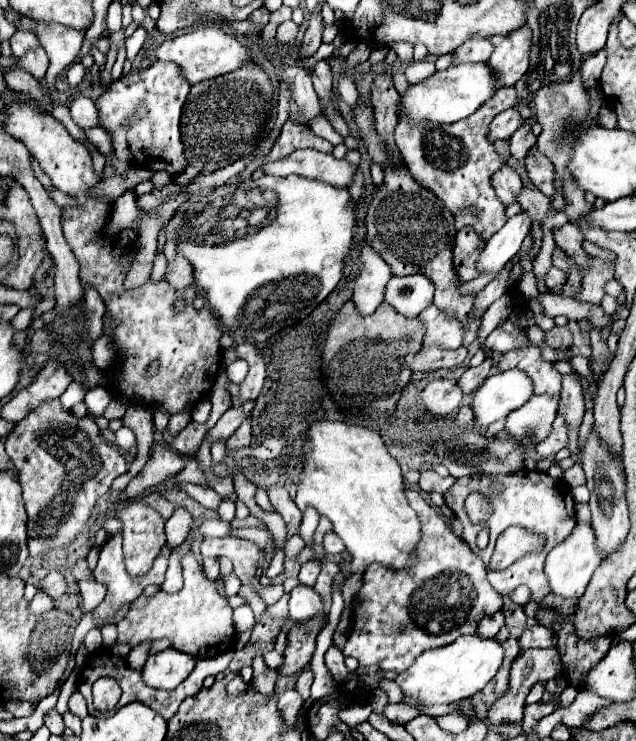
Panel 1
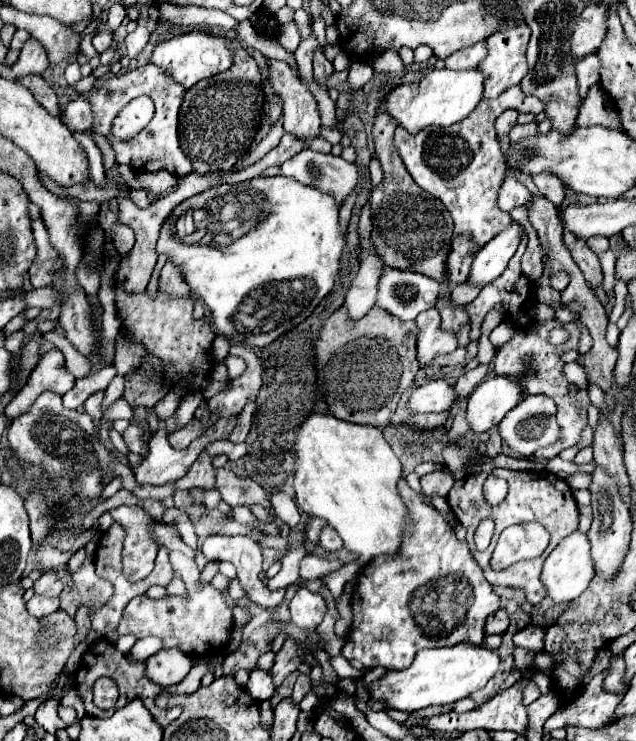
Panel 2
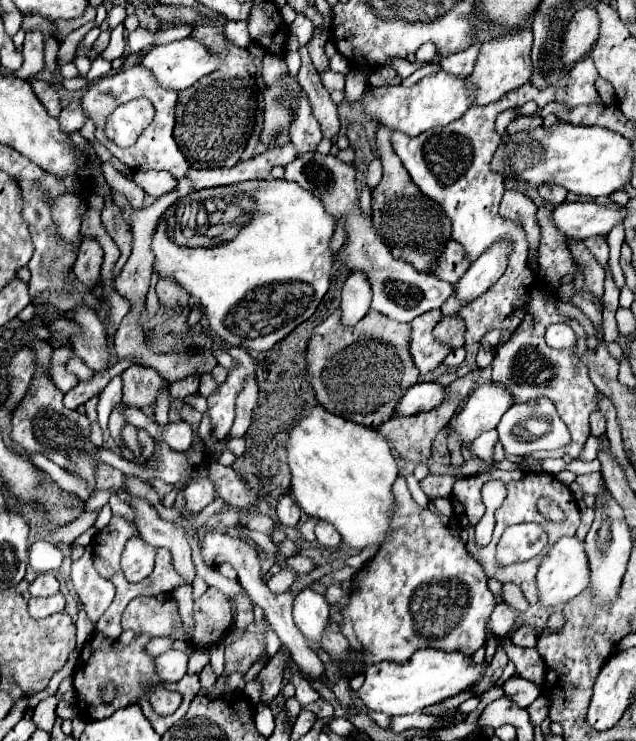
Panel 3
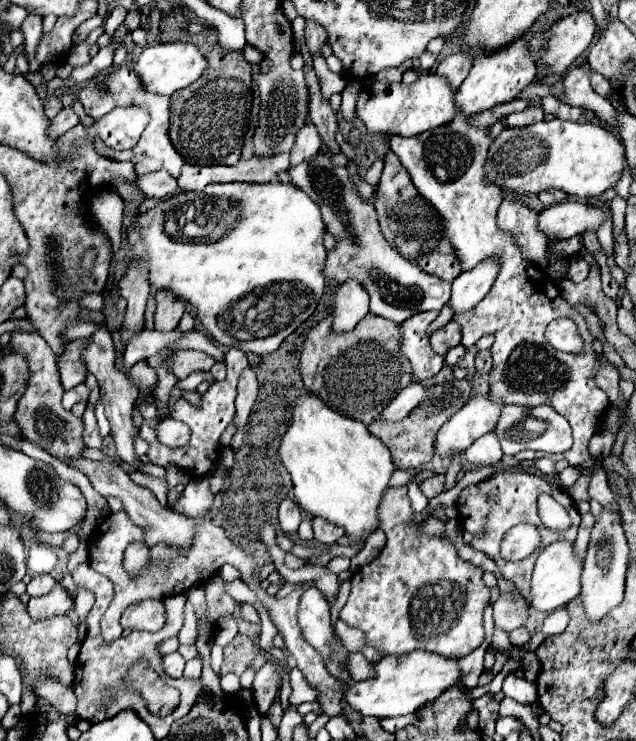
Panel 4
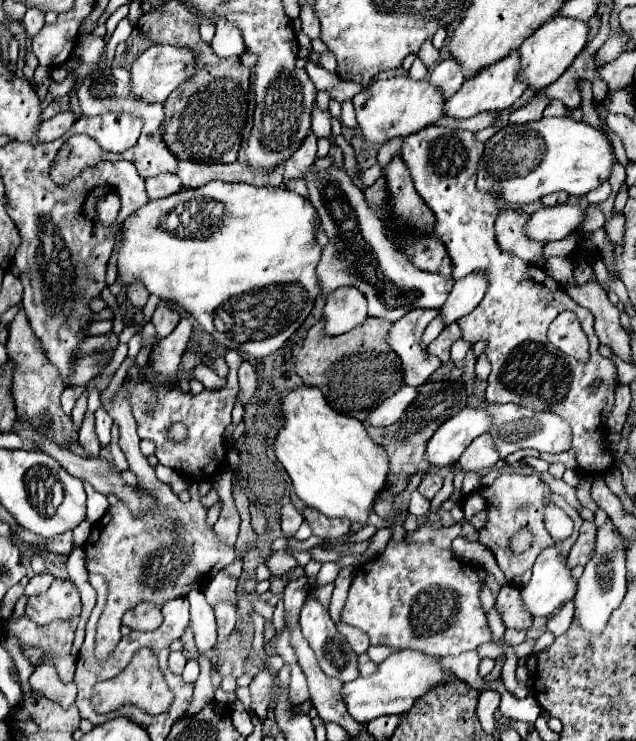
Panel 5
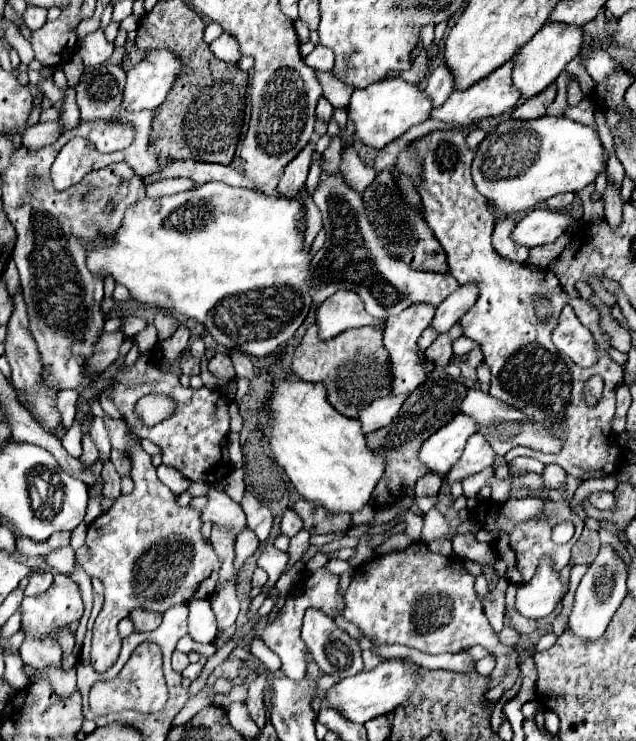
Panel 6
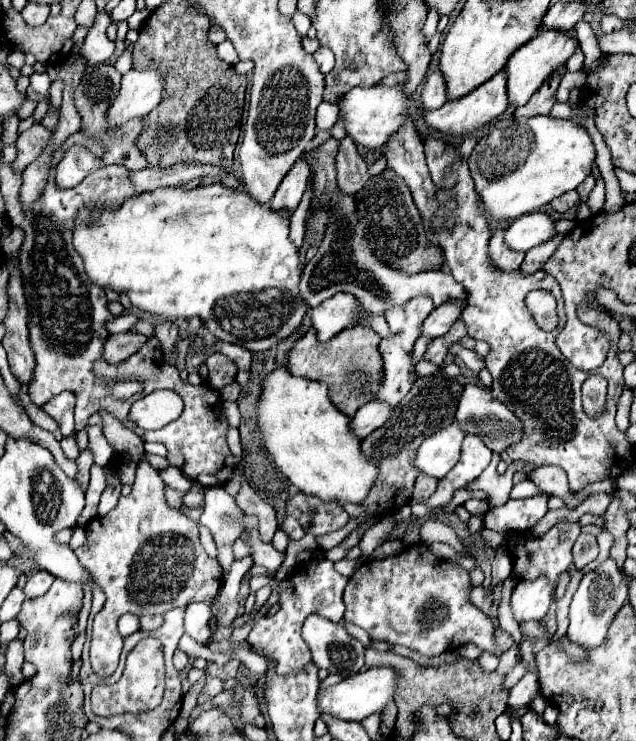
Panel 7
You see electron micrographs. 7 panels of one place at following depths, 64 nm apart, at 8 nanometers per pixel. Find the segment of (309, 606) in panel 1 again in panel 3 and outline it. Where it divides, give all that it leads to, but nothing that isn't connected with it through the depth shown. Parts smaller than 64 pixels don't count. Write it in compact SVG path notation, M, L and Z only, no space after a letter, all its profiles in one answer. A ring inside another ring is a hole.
M304 588L294 600L296 626L310 642L318 646L328 626L328 612L330 612L330 604L324 600L322 594L314 592L312 588Z

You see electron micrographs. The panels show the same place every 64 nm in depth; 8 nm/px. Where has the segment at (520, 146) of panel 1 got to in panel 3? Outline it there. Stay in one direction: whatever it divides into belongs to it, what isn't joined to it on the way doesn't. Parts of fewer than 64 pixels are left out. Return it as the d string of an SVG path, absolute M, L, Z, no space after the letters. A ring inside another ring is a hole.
M532 114L532 116L516 116L510 124L508 124L508 132L520 132L520 130L532 130L536 126L542 124L542 118Z

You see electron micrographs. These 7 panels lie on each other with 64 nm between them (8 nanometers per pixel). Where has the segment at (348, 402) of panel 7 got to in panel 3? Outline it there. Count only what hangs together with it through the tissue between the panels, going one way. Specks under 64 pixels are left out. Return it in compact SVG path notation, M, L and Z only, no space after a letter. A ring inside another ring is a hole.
M340 310L312 330L306 350L308 384L318 402L352 422L376 428L392 418L396 402L418 382L418 370L408 352L410 326L370 310L356 326L340 324Z

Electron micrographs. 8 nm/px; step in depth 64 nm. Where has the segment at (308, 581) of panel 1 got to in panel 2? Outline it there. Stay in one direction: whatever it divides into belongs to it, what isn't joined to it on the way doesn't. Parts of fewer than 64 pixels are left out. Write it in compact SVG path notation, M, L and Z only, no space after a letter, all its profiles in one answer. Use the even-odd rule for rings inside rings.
M306 554L302 560L300 560L300 576L306 578L306 580L316 580L328 572L334 572L338 570L340 564L338 562L330 562L330 560L324 560L324 558L318 558L314 554Z

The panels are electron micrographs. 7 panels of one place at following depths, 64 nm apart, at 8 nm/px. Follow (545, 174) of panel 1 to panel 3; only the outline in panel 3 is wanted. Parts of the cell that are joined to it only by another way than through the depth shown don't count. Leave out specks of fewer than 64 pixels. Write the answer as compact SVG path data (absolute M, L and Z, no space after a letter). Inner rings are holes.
M542 184L542 186L538 188L538 194L540 194L540 198L542 198L544 202L556 207L565 202L568 192L566 192L564 188L560 188L560 186L554 186L554 184Z

